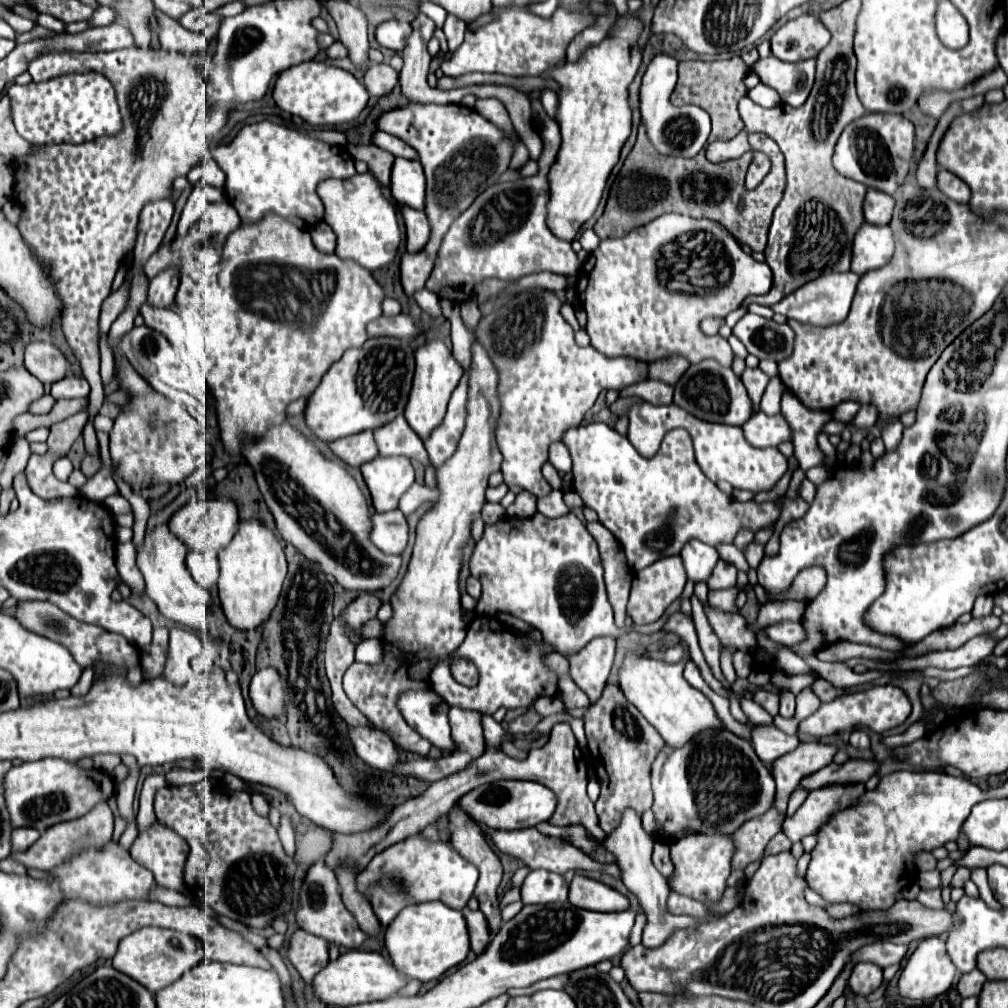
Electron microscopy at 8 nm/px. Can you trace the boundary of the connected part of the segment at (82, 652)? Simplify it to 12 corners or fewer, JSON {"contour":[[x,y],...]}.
{"contour":[[20,602],[16,620],[72,650],[84,668],[128,670],[140,650],[50,602]]}

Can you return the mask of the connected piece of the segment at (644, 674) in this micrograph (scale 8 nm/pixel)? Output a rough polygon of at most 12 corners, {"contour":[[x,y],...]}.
{"contour":[[626,652],[618,682],[672,748],[722,728],[684,664]]}

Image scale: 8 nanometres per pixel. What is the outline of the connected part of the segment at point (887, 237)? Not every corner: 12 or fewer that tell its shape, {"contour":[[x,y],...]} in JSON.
{"contour":[[864,222],[852,246],[852,272],[866,274],[894,256],[890,226]]}

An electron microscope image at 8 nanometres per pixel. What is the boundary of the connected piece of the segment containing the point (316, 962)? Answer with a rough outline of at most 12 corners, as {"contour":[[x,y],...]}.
{"contour":[[306,930],[290,940],[288,960],[312,986],[330,962],[328,940]]}

